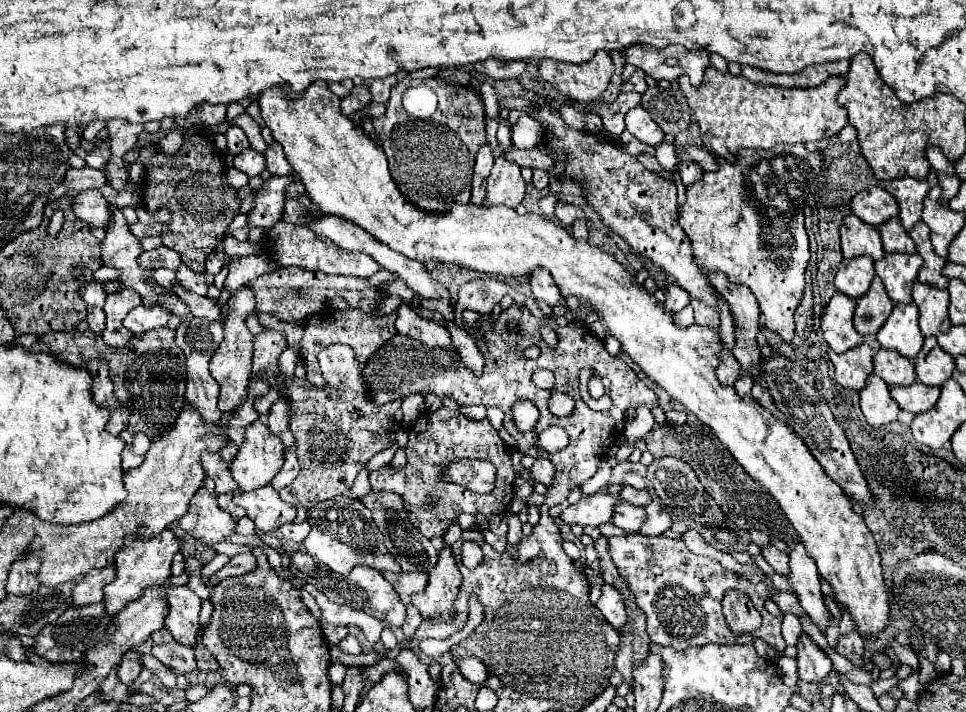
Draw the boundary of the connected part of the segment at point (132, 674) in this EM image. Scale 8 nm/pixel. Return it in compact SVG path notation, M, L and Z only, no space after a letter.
M129 650L129 652L123 654L121 666L117 670L117 678L119 678L119 682L123 682L123 684L129 686L139 676L141 670L143 670L143 664L139 660L139 654L135 650Z

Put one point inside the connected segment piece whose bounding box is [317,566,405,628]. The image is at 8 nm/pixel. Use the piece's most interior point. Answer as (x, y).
(365, 589)

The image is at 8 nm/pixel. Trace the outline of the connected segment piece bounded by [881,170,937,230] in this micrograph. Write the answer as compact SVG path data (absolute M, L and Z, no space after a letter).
M931 170L925 180L917 178L897 178L883 182L881 186L895 196L899 204L899 220L905 226L905 230L911 230L915 222L921 220L921 210L923 210L923 198L925 194L937 184L937 176Z

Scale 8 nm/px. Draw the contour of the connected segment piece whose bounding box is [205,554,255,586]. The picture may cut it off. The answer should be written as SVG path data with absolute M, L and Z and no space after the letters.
M237 554L237 556L233 556L233 558L229 560L227 566L223 566L219 572L215 572L205 584L207 584L207 586L215 586L215 584L219 584L219 582L225 580L225 578L247 574L249 570L253 570L253 566L255 566L253 554Z

